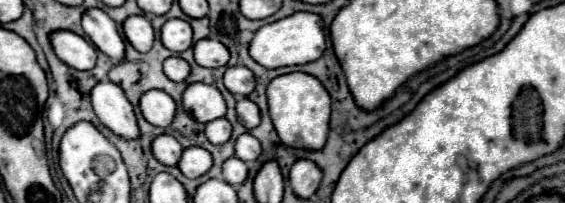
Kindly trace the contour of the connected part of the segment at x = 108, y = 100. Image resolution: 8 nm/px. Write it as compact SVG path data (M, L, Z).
M104 79L92 89L92 105L98 121L112 133L124 139L138 139L140 129L134 115L132 103L126 99L124 91L112 81Z

